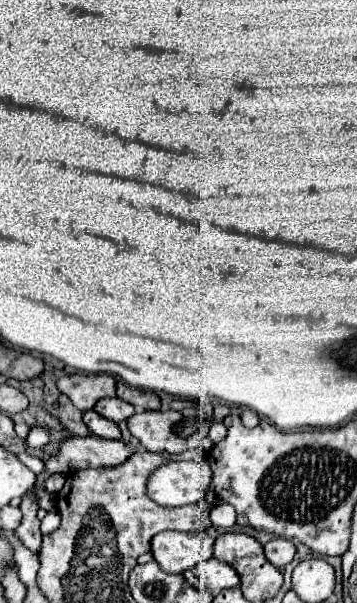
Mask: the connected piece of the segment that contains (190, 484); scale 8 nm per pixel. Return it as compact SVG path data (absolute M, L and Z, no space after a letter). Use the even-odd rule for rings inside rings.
M178 461L158 467L146 485L146 493L164 507L198 503L206 497L212 471L206 461Z

